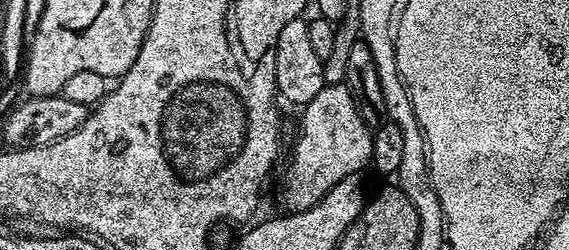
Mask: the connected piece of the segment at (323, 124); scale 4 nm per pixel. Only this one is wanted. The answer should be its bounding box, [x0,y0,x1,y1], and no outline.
[283,82,373,213]

